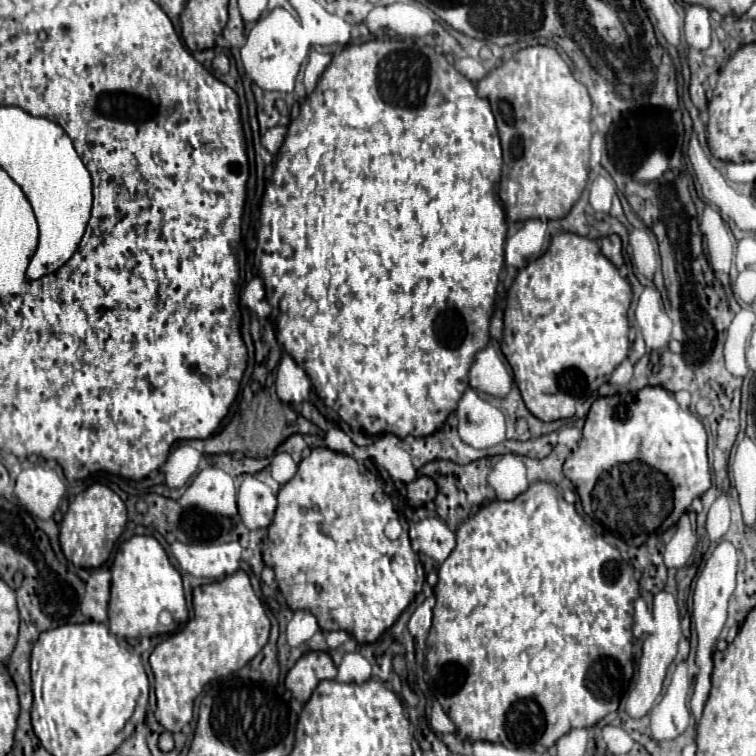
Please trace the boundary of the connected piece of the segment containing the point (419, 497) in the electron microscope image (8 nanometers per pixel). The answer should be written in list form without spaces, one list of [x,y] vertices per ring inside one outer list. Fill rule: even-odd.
[[[417,477],[415,481],[407,483],[407,503],[415,509],[433,501],[435,495],[437,495],[437,485],[429,477]]]

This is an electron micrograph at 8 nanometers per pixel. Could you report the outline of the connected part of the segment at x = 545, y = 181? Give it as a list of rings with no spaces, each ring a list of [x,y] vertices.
[[[535,45],[535,47],[527,47],[527,49],[521,49],[517,51],[509,61],[501,63],[499,67],[495,67],[485,79],[481,79],[477,83],[477,91],[479,91],[479,97],[485,97],[489,103],[491,103],[491,111],[495,115],[495,121],[497,121],[497,131],[499,131],[499,137],[501,137],[501,147],[503,147],[503,161],[505,164],[502,168],[501,180],[499,183],[499,199],[503,199],[503,205],[507,217],[511,221],[525,221],[525,219],[541,219],[541,221],[549,221],[549,219],[563,219],[571,207],[579,201],[585,185],[587,185],[587,177],[589,177],[589,143],[591,143],[591,99],[589,99],[589,93],[587,93],[587,87],[583,83],[579,83],[569,65],[561,59],[561,55],[553,49],[553,47],[545,47],[545,45]]]

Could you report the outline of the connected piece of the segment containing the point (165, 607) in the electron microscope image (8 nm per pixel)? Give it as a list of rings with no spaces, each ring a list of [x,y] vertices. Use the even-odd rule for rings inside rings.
[[[133,535],[121,543],[111,565],[109,631],[117,637],[153,637],[177,631],[189,617],[179,571],[151,535]]]

